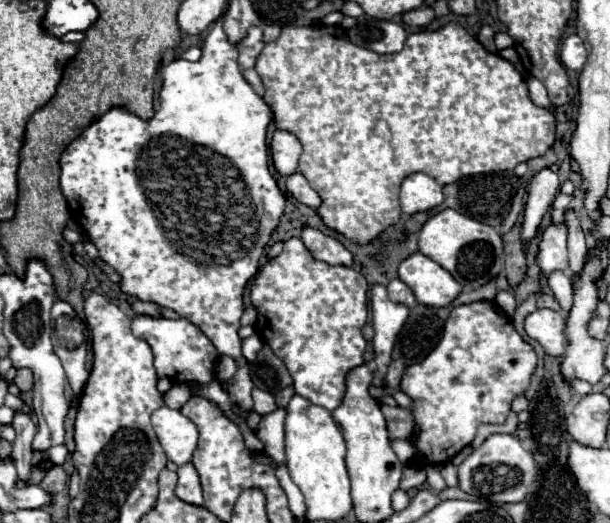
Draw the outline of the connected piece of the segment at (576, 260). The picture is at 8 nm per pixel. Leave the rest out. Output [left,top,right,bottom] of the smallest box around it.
[566,211,588,275]

